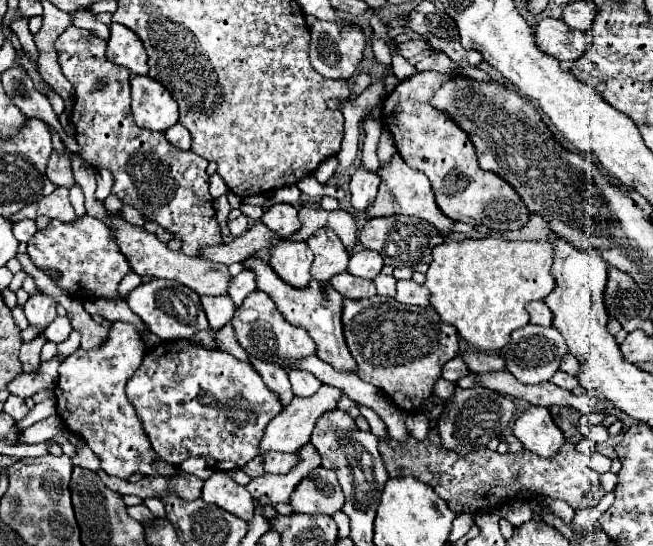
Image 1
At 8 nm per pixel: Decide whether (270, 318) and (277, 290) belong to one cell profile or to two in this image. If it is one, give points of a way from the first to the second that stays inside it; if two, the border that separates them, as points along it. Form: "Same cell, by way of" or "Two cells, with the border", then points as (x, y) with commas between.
Two cells, with the border (257, 289), (270, 296), (278, 310), (282, 313), (282, 316), (290, 324), (302, 327), (310, 334), (317, 346), (316, 355)

